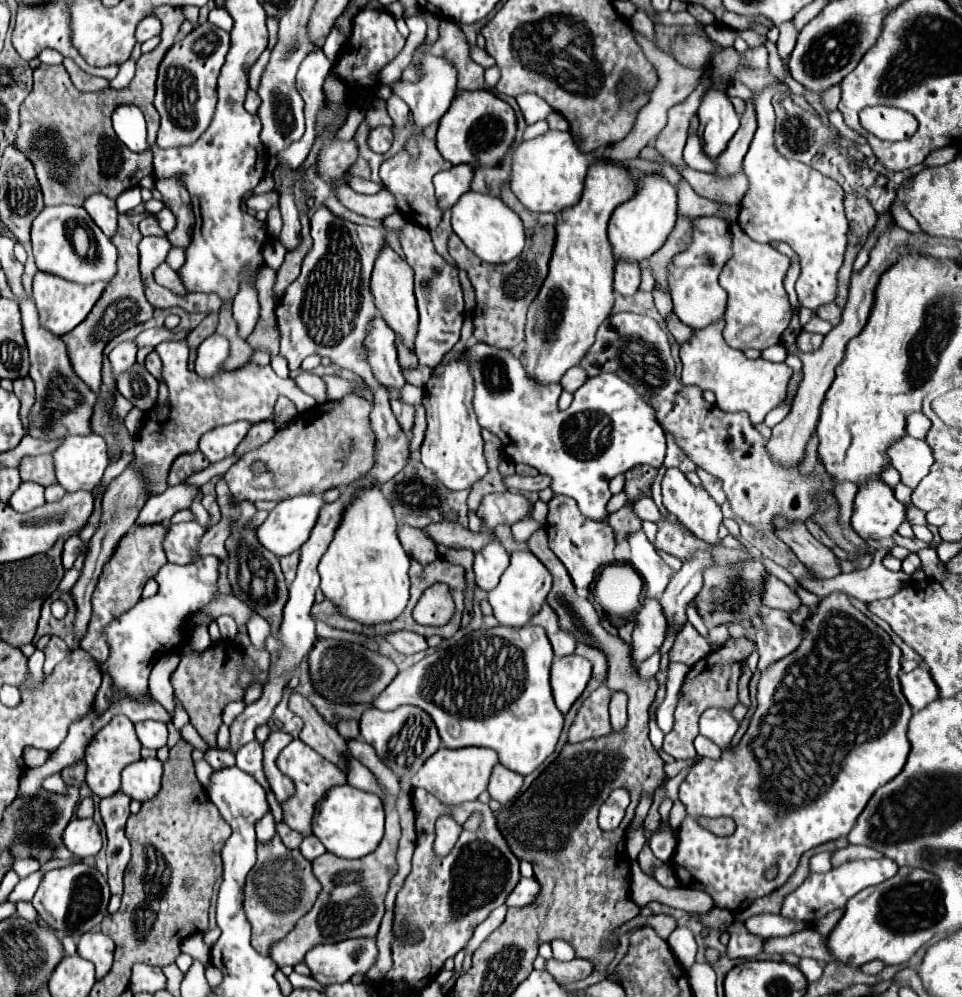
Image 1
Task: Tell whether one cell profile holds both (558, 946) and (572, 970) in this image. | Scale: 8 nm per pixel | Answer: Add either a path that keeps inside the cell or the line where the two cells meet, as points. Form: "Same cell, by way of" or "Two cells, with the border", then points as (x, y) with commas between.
Two cells, with the border (552, 958), (557, 959), (557, 961), (562, 961), (563, 963), (567, 963), (567, 961), (572, 961), (576, 958)

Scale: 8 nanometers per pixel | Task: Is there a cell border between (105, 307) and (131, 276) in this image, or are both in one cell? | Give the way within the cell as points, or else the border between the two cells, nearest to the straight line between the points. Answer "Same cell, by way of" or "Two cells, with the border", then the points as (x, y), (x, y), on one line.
Same cell, by way of (117, 292)

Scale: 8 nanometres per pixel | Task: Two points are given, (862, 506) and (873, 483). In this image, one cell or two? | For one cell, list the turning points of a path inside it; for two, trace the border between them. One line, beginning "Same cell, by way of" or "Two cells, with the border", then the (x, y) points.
Same cell, by way of (873, 495)

